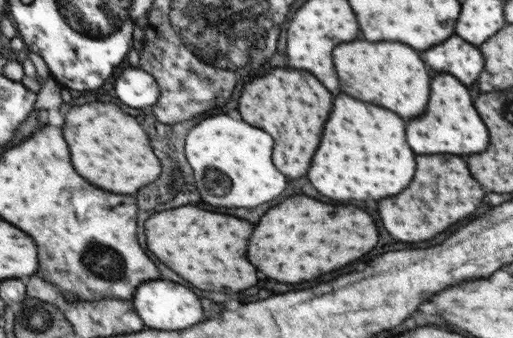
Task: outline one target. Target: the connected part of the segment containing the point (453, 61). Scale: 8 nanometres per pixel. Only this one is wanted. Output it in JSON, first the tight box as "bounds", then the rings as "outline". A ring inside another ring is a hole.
{"bounds":[422,35,484,85],"outline":[[[452,35],[444,43],[422,53],[422,59],[434,71],[450,73],[460,83],[472,85],[484,69],[484,57],[478,47],[466,43],[464,39]]]}

